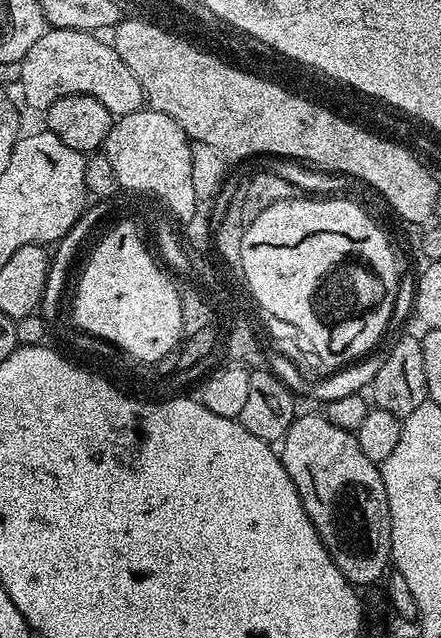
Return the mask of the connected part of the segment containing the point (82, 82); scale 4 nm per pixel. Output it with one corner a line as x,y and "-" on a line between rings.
53,27
45,30
38,38
38,42
34,42
34,46
30,46
30,50
26,50
24,59
18,64
20,88
24,91
25,102
32,108
46,110
63,96
96,96
98,102
102,102
102,106
106,106
106,110
110,110
110,114
114,118
134,114
145,107
144,91
138,78
134,78
134,74
130,74
130,66
126,66
126,62
122,62
122,58
115,52
113,45
107,39
106,41
100,39
104,38
82,30

